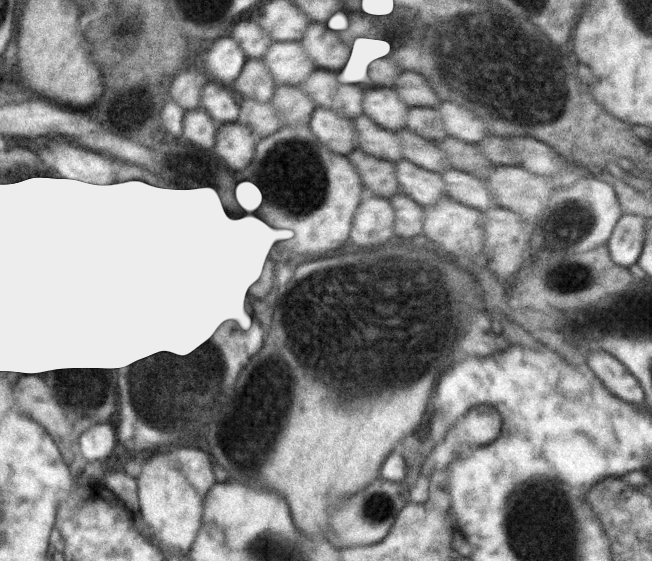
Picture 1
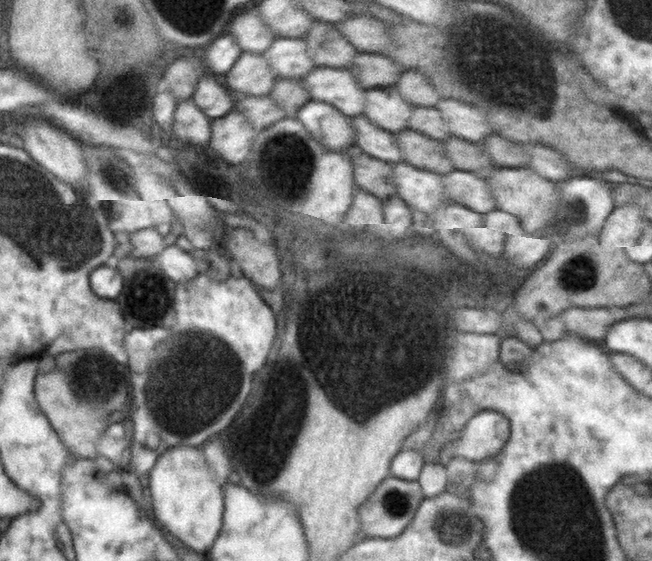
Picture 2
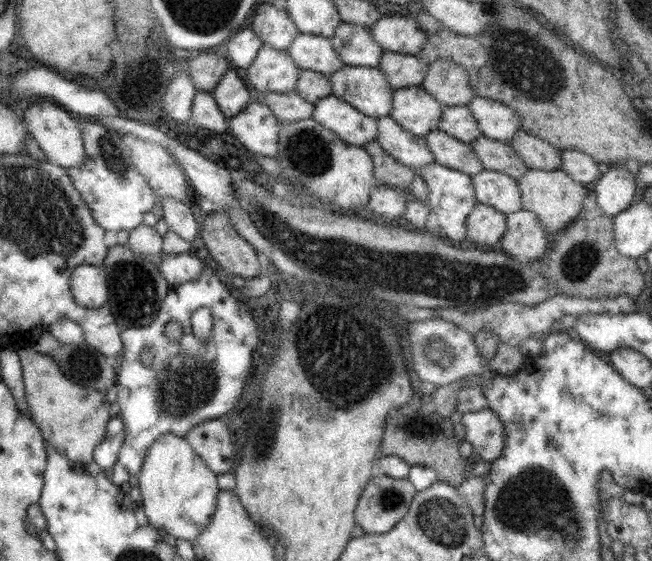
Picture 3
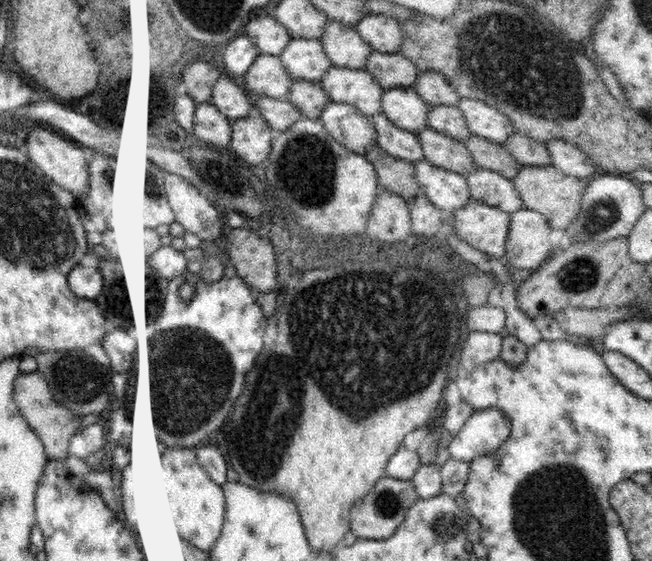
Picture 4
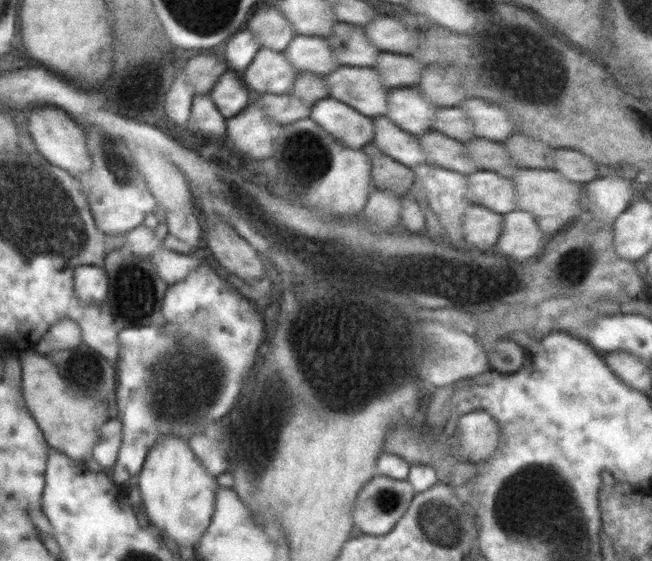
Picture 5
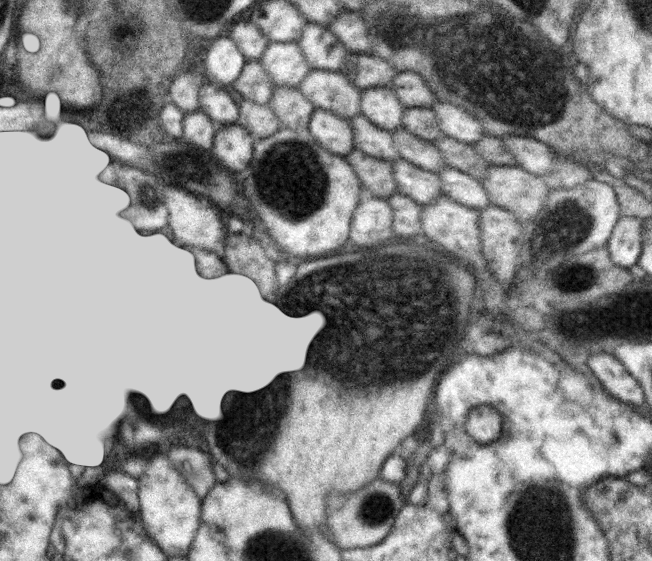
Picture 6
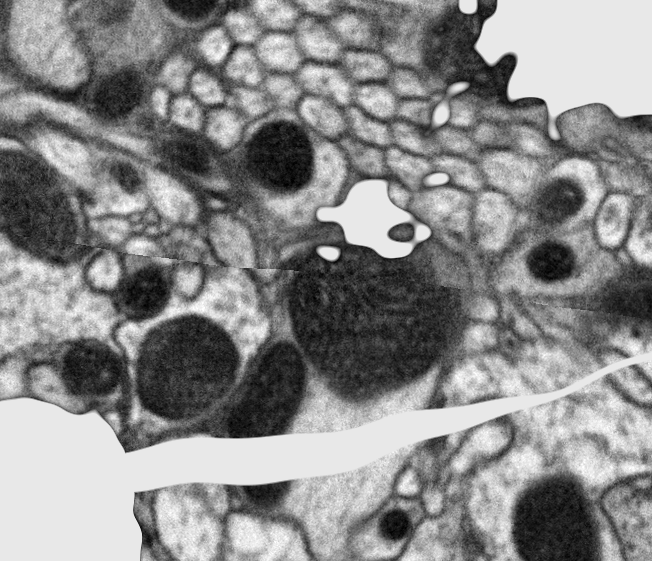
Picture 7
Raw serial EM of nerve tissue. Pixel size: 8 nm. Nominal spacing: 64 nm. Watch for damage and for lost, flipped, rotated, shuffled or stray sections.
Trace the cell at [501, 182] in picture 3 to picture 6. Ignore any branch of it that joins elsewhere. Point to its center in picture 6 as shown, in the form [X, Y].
[455, 185]

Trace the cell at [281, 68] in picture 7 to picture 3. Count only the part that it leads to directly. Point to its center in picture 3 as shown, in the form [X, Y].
[312, 53]

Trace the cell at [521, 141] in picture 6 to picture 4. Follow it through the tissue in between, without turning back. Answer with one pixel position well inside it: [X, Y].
[567, 158]

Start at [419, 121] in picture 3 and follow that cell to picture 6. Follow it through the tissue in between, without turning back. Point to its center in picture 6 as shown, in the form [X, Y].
[379, 106]

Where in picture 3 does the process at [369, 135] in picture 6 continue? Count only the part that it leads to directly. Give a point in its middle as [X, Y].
[408, 150]

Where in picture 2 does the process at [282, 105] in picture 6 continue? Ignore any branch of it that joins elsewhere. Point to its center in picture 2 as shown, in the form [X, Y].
[288, 95]

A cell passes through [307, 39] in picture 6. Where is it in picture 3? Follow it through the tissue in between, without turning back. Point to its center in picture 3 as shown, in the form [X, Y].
[355, 45]

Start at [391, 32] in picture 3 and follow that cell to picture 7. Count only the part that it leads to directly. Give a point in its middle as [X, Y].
[353, 29]

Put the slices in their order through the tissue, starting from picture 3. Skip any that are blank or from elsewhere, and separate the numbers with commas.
3, 5, 2, 4, 7, 1, 6

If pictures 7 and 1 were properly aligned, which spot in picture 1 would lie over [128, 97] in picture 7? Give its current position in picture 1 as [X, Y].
[142, 109]

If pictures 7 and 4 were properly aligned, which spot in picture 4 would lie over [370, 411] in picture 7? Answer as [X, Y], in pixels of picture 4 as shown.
[372, 425]

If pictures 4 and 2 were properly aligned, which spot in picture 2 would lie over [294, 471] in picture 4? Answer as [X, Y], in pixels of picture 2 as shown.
[297, 472]

